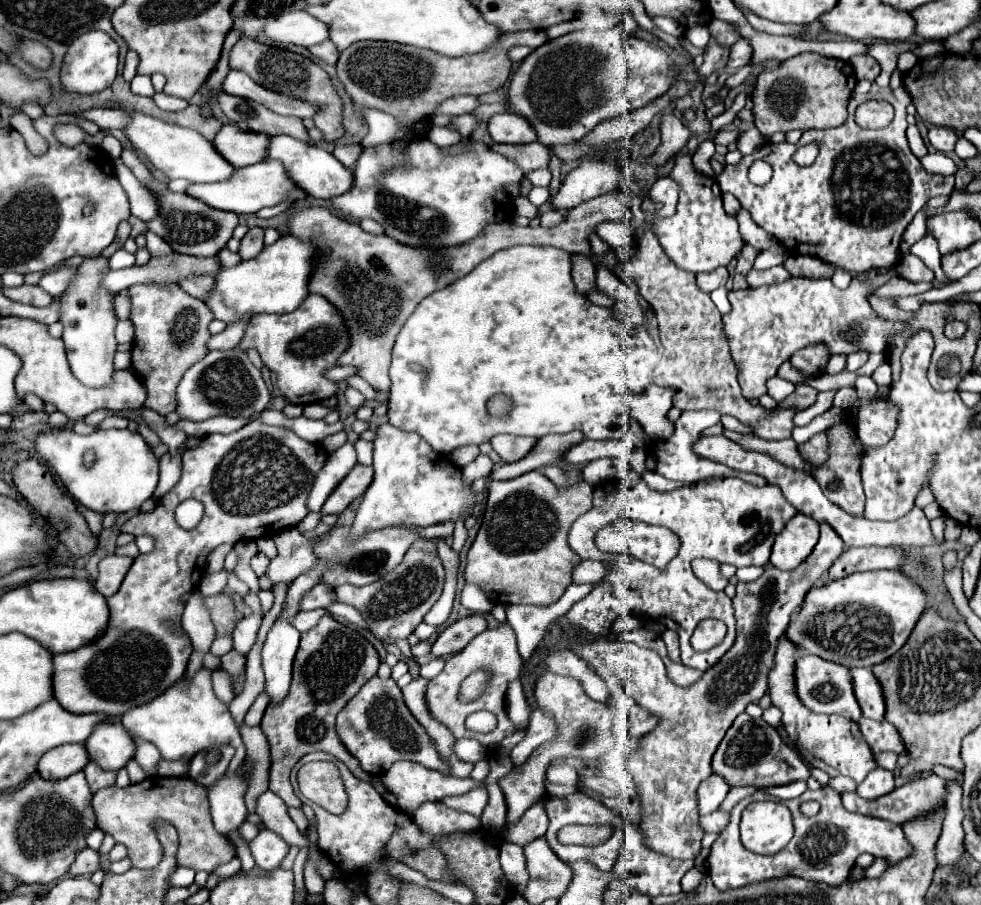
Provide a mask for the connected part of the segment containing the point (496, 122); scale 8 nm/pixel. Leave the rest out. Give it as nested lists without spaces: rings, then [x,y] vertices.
[[[502,112],[488,120],[488,132],[496,144],[530,144],[536,140],[534,128],[514,112]]]

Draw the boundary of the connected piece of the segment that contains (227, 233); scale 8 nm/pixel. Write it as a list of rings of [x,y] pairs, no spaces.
[[[154,182],[152,192],[160,192],[160,216],[152,222],[148,222],[148,228],[164,238],[176,252],[188,254],[188,256],[214,256],[220,248],[226,246],[226,242],[232,238],[234,228],[238,226],[238,216],[232,212],[216,212],[214,208],[208,208],[206,204],[200,204],[200,200],[188,200],[184,194],[172,194],[166,190],[166,184]]]

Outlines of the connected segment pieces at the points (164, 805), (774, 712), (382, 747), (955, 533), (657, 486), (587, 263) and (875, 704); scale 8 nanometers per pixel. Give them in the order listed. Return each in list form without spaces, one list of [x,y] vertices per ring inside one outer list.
[[[146,778],[140,784],[130,784],[126,788],[108,786],[98,790],[92,798],[92,808],[96,812],[98,828],[112,834],[116,842],[128,848],[128,856],[134,868],[154,868],[160,862],[162,848],[158,842],[156,828],[152,826],[156,820],[170,822],[180,836],[178,848],[178,866],[186,866],[192,870],[214,872],[218,866],[230,862],[236,856],[236,850],[229,839],[216,832],[212,822],[207,800],[196,800],[207,797],[207,790],[190,778]]]
[[[770,706],[768,710],[764,710],[764,714],[762,714],[762,718],[770,724],[770,726],[774,726],[774,728],[780,728],[782,726],[782,716],[780,716],[780,710],[776,708],[776,706]]]
[[[372,676],[372,680],[364,684],[350,704],[342,708],[336,718],[336,730],[348,752],[358,758],[362,770],[372,776],[382,776],[382,772],[386,772],[398,760],[412,760],[446,776],[450,774],[448,762],[440,758],[430,736],[426,736],[424,728],[408,712],[402,692],[392,678],[384,680],[380,676]]]
[[[947,516],[945,517],[945,525],[945,539],[958,539],[960,537],[962,531],[962,524]]]
[[[646,472],[646,474],[644,474],[644,482],[646,482],[652,490],[660,490],[660,492],[664,492],[664,490],[674,490],[674,488],[680,488],[680,486],[682,486],[680,482],[668,480],[668,478],[664,478],[664,476],[656,474],[656,472]]]
[[[572,254],[572,278],[574,278],[576,288],[580,290],[580,294],[586,294],[596,286],[594,264],[588,256]]]
[[[850,668],[854,696],[862,708],[862,714],[872,720],[884,718],[884,698],[882,688],[872,676],[870,668]]]

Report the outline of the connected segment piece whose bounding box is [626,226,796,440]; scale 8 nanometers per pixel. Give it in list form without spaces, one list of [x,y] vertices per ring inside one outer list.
[[[650,226],[644,238],[638,240],[638,254],[626,264],[628,276],[638,284],[640,294],[652,304],[658,326],[664,354],[660,364],[652,372],[652,380],[658,386],[668,386],[676,390],[674,406],[696,406],[698,410],[716,410],[720,414],[736,416],[744,424],[756,428],[756,436],[764,440],[784,440],[790,438],[794,428],[792,416],[794,410],[764,410],[762,406],[750,406],[742,396],[738,384],[738,370],[732,362],[728,338],[724,336],[722,314],[716,304],[710,300],[710,294],[700,292],[692,272],[676,268],[664,250],[660,248]]]

